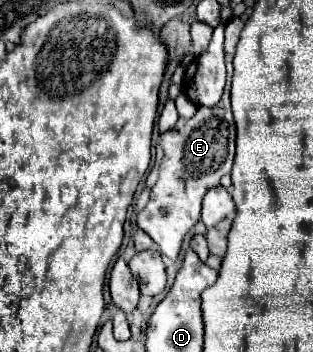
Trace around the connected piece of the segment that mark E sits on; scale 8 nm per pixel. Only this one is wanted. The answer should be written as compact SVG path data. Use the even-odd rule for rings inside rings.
M239 17L231 19L225 27L225 63L227 63L227 85L225 93L215 107L199 107L195 117L185 121L179 119L177 125L165 131L159 139L163 147L163 159L159 165L159 179L151 189L151 199L145 209L137 215L137 225L157 243L163 257L175 261L181 251L183 237L201 219L201 203L211 187L219 185L219 179L231 171L235 157L235 121L231 115L231 75L233 75L233 55L243 29Z

